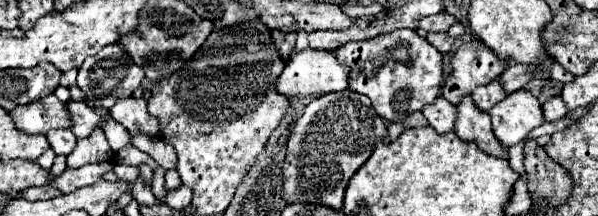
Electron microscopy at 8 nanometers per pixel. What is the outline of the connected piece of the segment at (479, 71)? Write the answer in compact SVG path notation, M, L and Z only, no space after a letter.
M469 38L453 52L451 74L441 94L451 104L457 104L459 98L471 94L475 86L499 78L509 64L511 62L501 62L497 54L493 54L493 50L489 50L481 40Z

